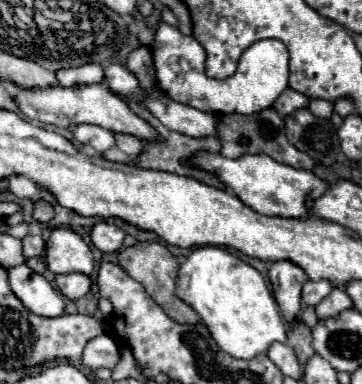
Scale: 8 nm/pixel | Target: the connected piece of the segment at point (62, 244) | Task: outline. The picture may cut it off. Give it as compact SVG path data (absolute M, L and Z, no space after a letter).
M54 229L46 243L46 263L52 273L92 275L94 257L90 247L72 229Z

